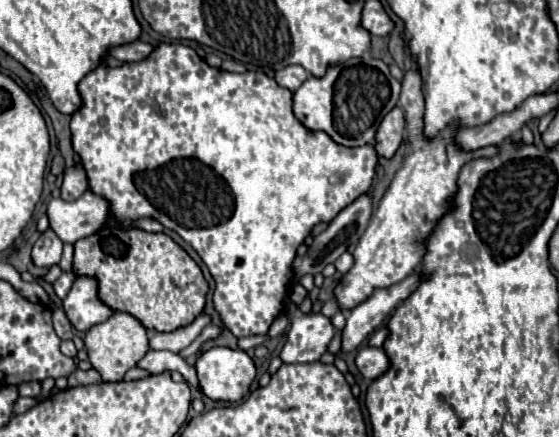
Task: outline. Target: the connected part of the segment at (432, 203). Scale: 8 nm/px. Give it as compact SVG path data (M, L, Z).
M411 70L403 78L401 90L401 106L405 110L407 120L407 136L411 142L411 152L403 160L401 170L395 174L391 186L383 194L371 224L367 226L365 234L361 236L353 258L355 264L349 272L343 274L341 282L335 286L333 294L337 300L339 310L349 312L361 302L365 302L375 290L389 288L401 280L405 280L423 258L423 240L431 234L435 222L447 212L451 196L455 194L457 174L465 162L477 156L491 156L495 154L495 146L477 150L477 152L459 152L451 140L455 136L453 128L443 130L437 138L425 140L421 134L423 126L423 92L421 92L421 78L417 70Z

